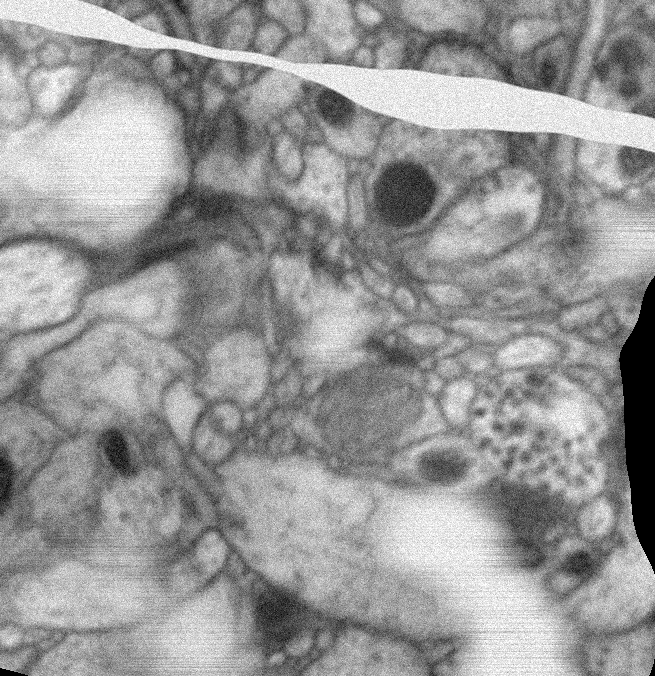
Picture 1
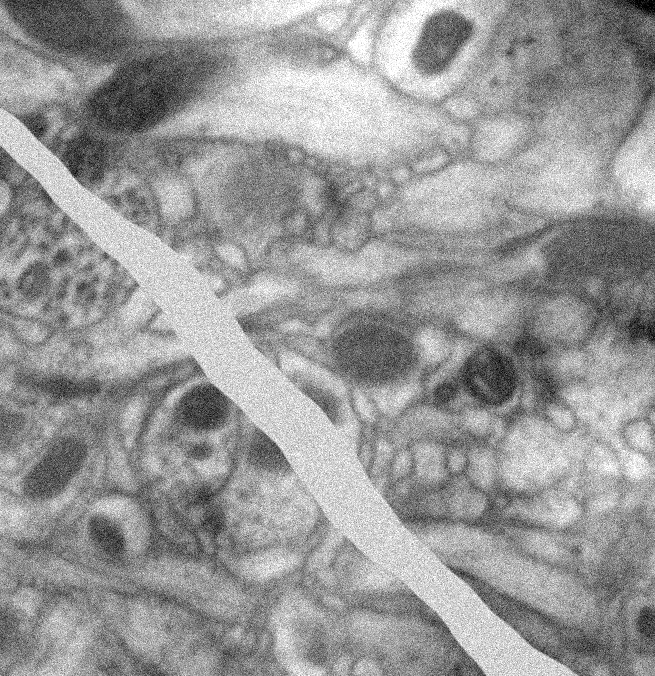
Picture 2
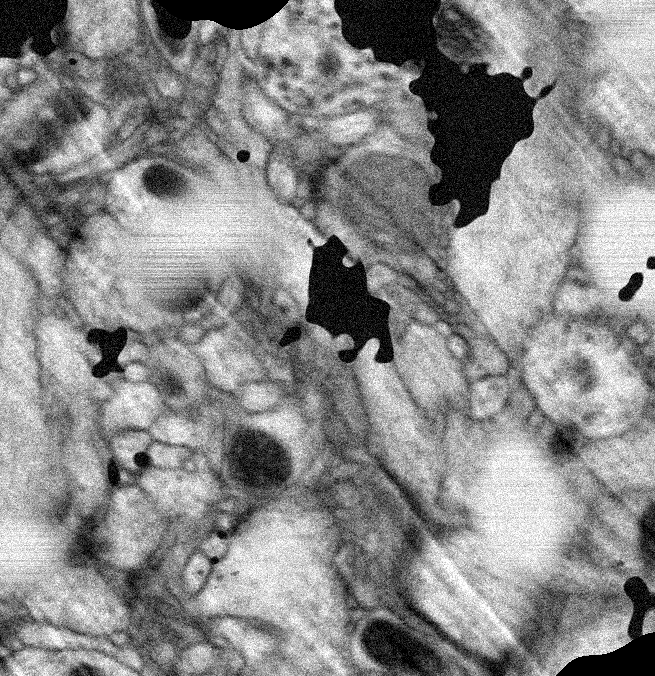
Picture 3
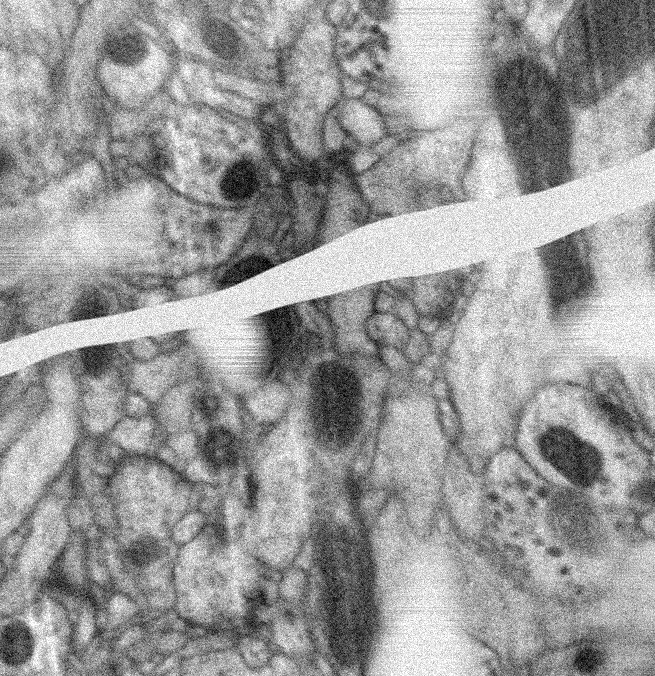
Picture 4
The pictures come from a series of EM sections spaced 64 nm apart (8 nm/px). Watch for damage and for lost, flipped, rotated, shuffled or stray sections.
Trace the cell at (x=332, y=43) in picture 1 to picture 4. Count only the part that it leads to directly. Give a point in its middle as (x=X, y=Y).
(x=153, y=380)

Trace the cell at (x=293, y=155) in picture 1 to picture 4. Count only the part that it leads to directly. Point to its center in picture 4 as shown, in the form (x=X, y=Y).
(x=269, y=404)

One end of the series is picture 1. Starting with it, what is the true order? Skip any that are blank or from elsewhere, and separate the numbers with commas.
1, 3, 2, 4

